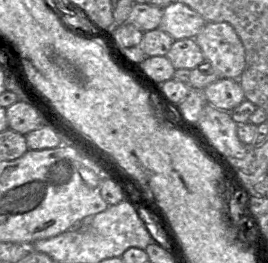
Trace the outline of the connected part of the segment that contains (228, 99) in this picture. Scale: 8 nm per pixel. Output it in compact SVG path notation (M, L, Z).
M219 78L202 92L207 103L227 112L232 112L246 100L238 79Z

